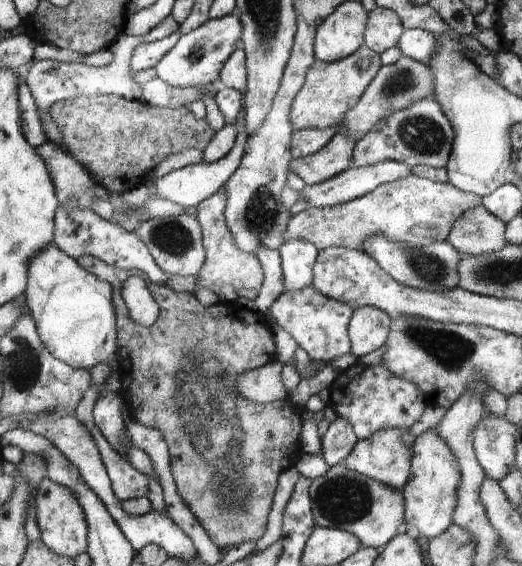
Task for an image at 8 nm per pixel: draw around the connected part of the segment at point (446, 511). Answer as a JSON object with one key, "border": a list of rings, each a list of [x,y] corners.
{"border":[[[427,430],[416,437],[412,460],[412,478],[403,490],[407,525],[413,526],[419,536],[429,540],[448,531],[454,523],[457,504],[460,499],[461,466],[457,456],[437,430]]]}

